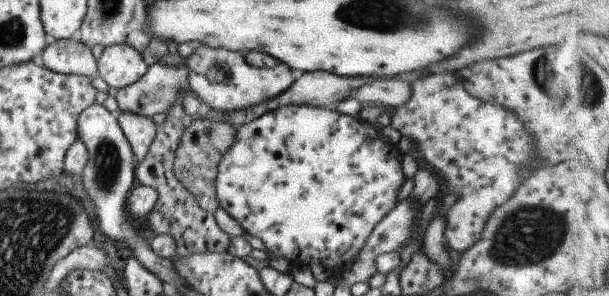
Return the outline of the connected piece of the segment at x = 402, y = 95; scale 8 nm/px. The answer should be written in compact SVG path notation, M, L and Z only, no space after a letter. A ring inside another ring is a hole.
M376 79L370 83L364 83L360 89L352 93L362 105L387 105L393 108L404 105L412 95L412 85L408 81L400 79Z

